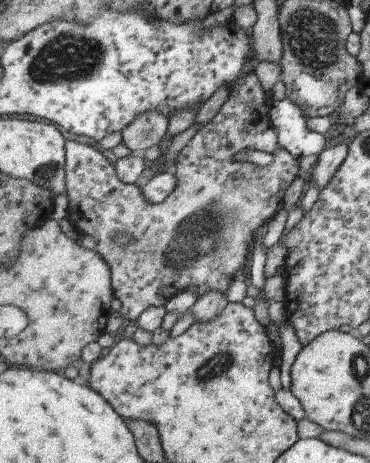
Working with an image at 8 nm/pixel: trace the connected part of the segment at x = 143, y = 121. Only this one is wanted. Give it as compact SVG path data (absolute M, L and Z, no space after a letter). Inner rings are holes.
M150 111L139 116L132 125L122 131L124 144L133 154L141 156L147 148L159 146L166 138L167 130L169 130L168 117Z

